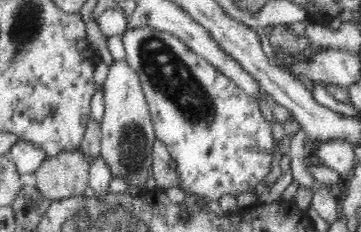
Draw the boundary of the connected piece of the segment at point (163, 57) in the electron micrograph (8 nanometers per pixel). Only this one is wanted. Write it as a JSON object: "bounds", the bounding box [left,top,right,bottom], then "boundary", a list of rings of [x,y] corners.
{"bounds":[122,27,275,202],"boundary":[[[127,27],[122,34],[124,43],[126,62],[133,71],[137,72],[141,86],[150,109],[150,116],[154,125],[154,132],[157,138],[165,144],[170,158],[175,163],[174,171],[178,175],[178,185],[185,193],[193,195],[198,200],[210,202],[217,201],[223,195],[233,195],[237,197],[241,193],[253,193],[255,187],[269,175],[271,163],[273,163],[273,149],[275,149],[275,139],[271,134],[271,124],[263,118],[259,104],[256,99],[243,92],[233,80],[227,77],[221,70],[211,65],[200,55],[193,53],[180,39],[171,35],[167,31],[153,30],[152,27]]]}

